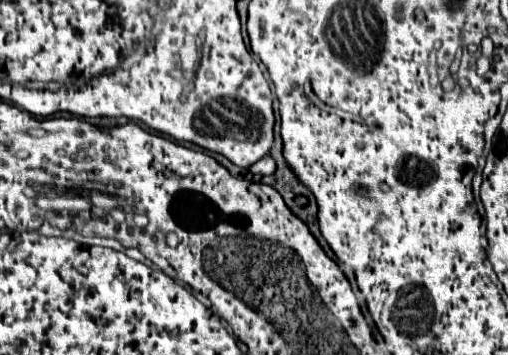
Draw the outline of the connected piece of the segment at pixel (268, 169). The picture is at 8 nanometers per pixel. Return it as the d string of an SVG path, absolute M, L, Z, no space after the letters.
M265 155L263 159L259 159L259 163L249 167L251 173L259 173L259 175L273 175L275 169L277 169L277 165L275 165L275 159L271 155Z

